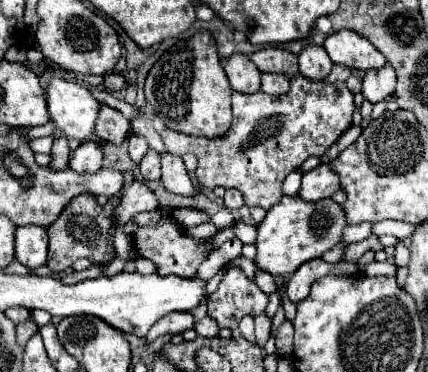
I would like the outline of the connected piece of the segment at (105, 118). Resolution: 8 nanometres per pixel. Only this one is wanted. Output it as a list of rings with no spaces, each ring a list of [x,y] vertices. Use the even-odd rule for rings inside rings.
[[[103,104],[101,110],[99,110],[97,124],[95,124],[95,134],[103,142],[123,144],[123,140],[131,134],[131,124],[119,110],[109,108],[107,104]]]

